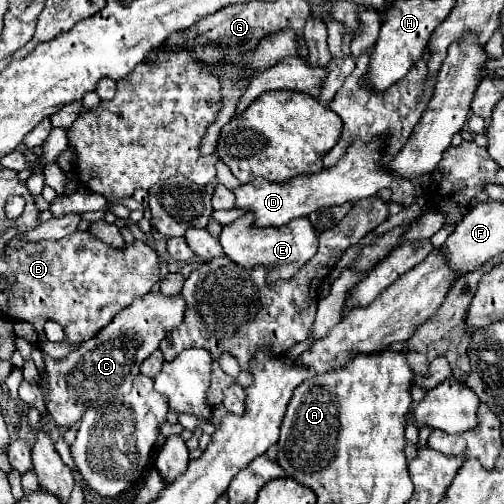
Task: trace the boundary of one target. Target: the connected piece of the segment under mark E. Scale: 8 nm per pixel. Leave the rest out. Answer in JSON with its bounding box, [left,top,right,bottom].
[221,214,317,282]

